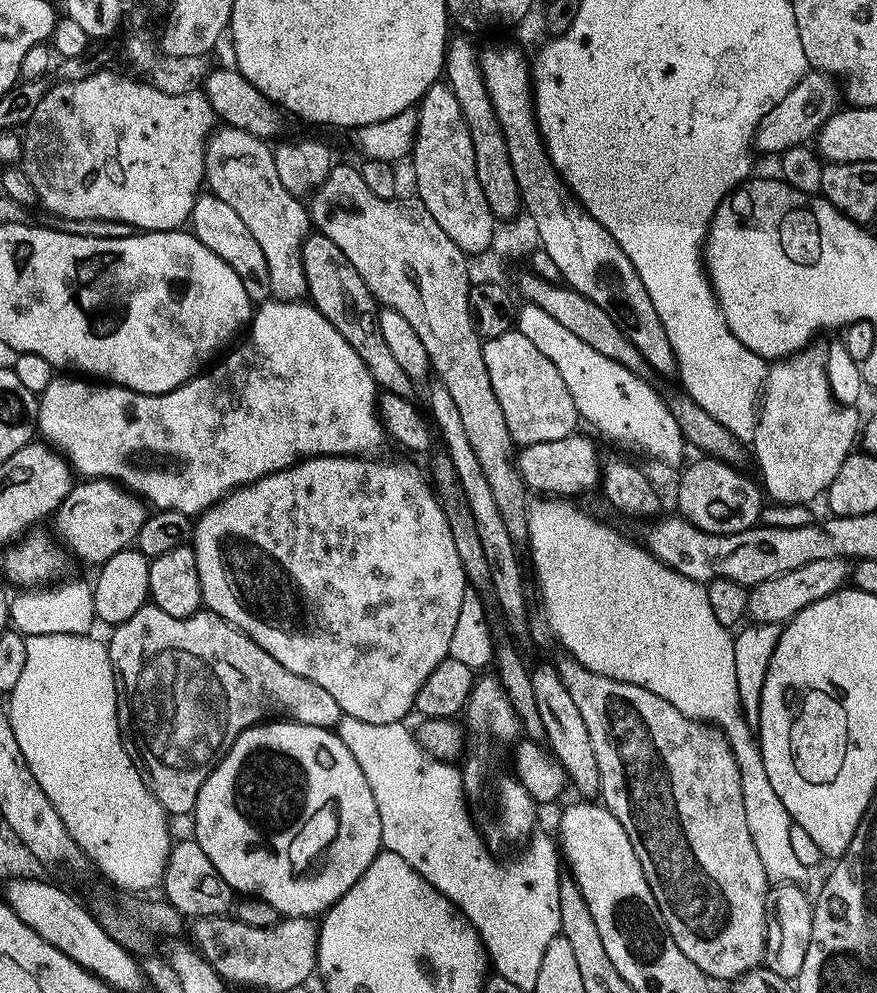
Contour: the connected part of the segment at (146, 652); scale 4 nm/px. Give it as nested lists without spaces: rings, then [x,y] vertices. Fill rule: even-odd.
[[[149,602],[138,610],[138,614],[134,614],[134,618],[115,625],[111,632],[112,637],[107,637],[106,643],[110,654],[110,666],[116,675],[116,709],[120,720],[120,734],[125,741],[137,740],[140,743],[137,748],[131,749],[132,758],[136,761],[140,769],[140,777],[146,782],[150,794],[154,794],[154,798],[158,798],[158,802],[164,807],[164,811],[169,817],[191,817],[195,813],[200,787],[206,782],[208,775],[214,771],[217,762],[228,753],[232,743],[247,728],[253,728],[265,717],[275,718],[280,722],[331,729],[335,729],[342,719],[338,702],[334,702],[334,697],[327,690],[322,690],[322,686],[318,686],[318,682],[310,682],[310,678],[302,678],[298,674],[286,670],[286,666],[282,666],[282,662],[278,662],[278,658],[270,658],[270,654],[266,654],[266,650],[262,650],[262,646],[258,646],[258,642],[254,642],[241,628],[226,622],[226,618],[213,612],[197,610],[193,616],[174,618],[174,614],[166,614],[166,610],[157,608],[155,604]],[[147,740],[164,740],[164,744],[144,744]]]

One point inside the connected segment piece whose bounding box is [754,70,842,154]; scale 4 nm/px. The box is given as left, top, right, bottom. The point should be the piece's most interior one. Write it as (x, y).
(812, 103)

